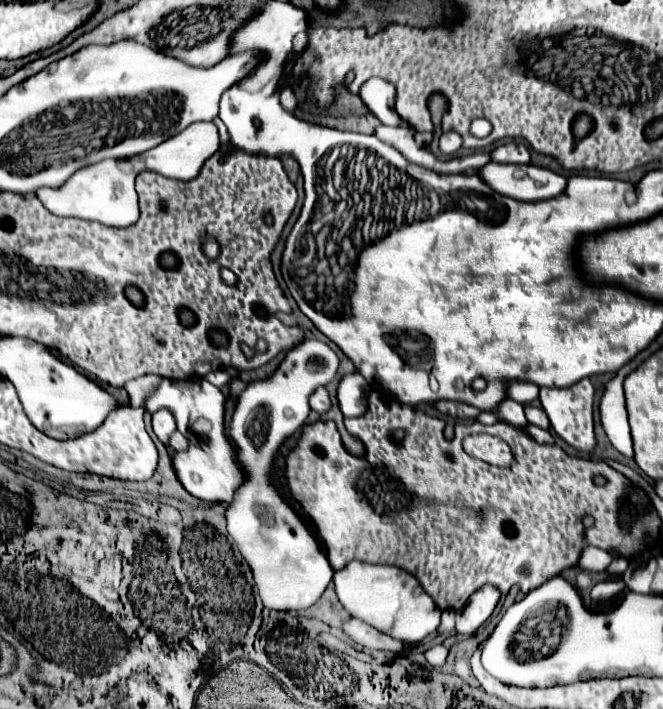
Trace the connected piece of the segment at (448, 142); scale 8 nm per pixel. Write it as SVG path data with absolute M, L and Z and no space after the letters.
M447 131L447 133L443 133L439 137L439 149L441 149L441 153L453 155L453 153L459 151L459 147L461 147L461 135L459 133Z

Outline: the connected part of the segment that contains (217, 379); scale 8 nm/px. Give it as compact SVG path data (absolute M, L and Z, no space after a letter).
M219 369L219 371L207 373L207 375L205 375L205 379L207 379L209 383L213 383L215 387L223 387L223 385L227 385L227 383L231 381L231 375L229 375L229 371L227 371L227 369Z

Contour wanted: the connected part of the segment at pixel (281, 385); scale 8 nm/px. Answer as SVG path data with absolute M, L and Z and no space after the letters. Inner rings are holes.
M305 339L287 353L273 375L247 385L231 419L231 439L245 469L245 483L227 507L229 543L241 553L253 573L255 597L271 611L301 611L311 607L333 579L333 569L317 539L273 487L271 465L281 443L305 423L311 393L331 383L337 367L339 357L327 343Z

